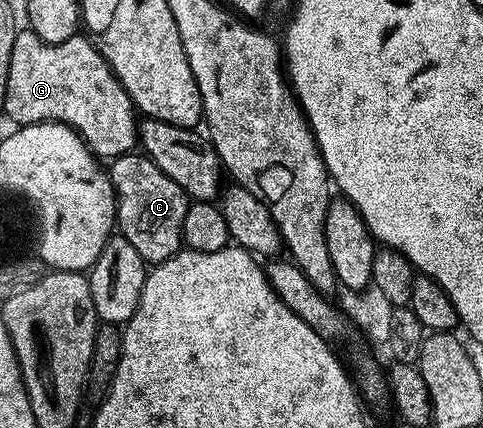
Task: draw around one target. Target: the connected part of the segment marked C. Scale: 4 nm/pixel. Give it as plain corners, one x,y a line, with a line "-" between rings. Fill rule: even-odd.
142,153
119,155
109,164
108,174
116,196
117,230
120,232
121,238
127,239
132,245
132,249
136,249
136,253
140,253
143,261
150,265
157,265
183,250
182,226
186,216
188,196
179,183
172,181
172,177
165,175
149,157

